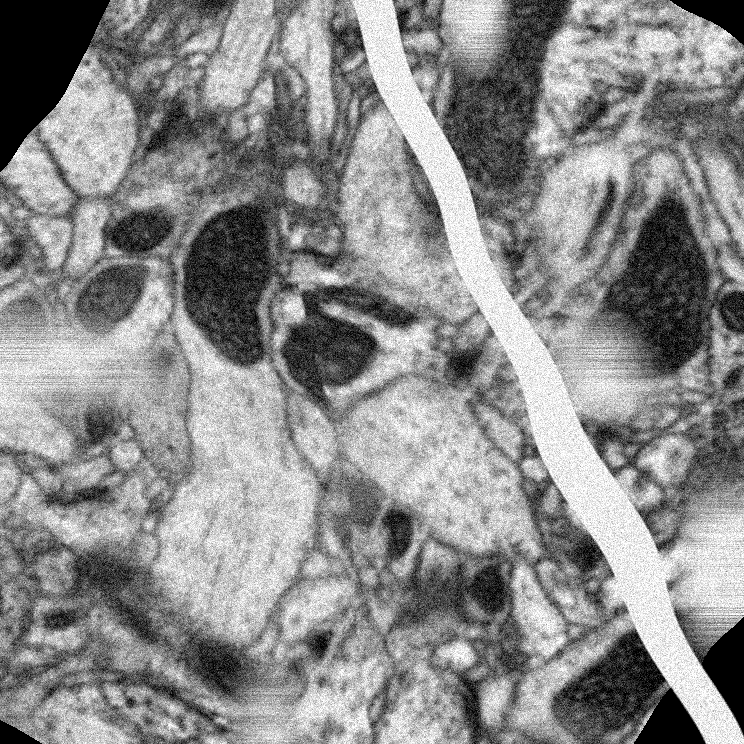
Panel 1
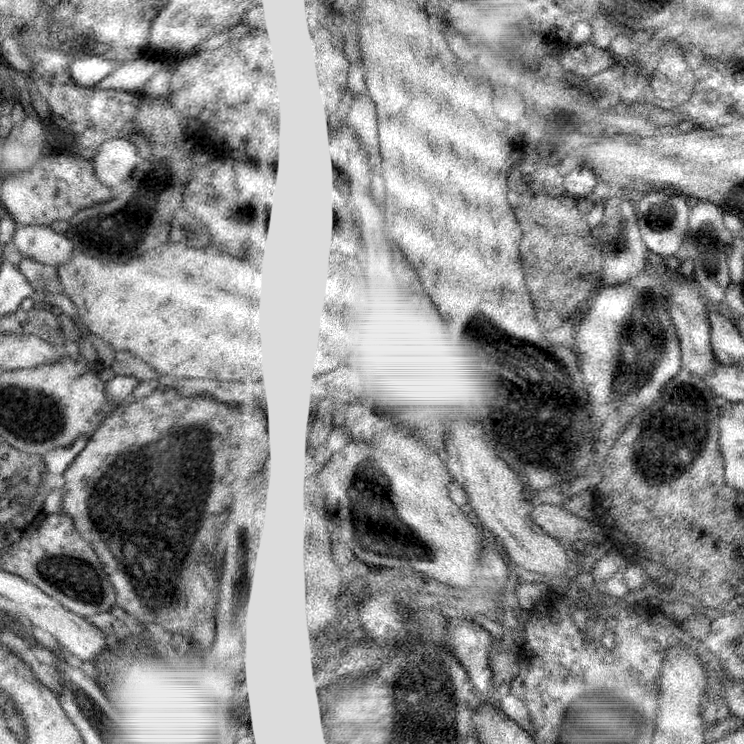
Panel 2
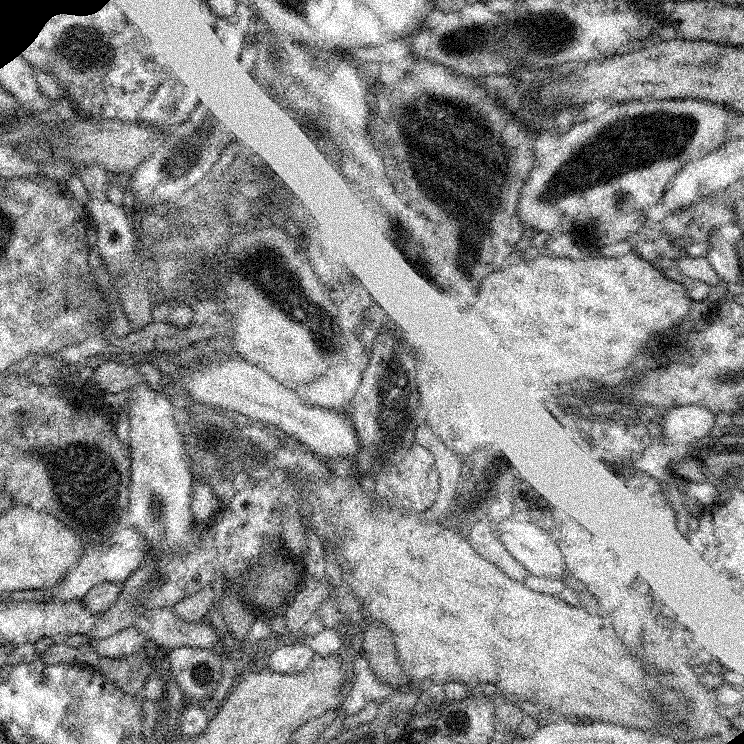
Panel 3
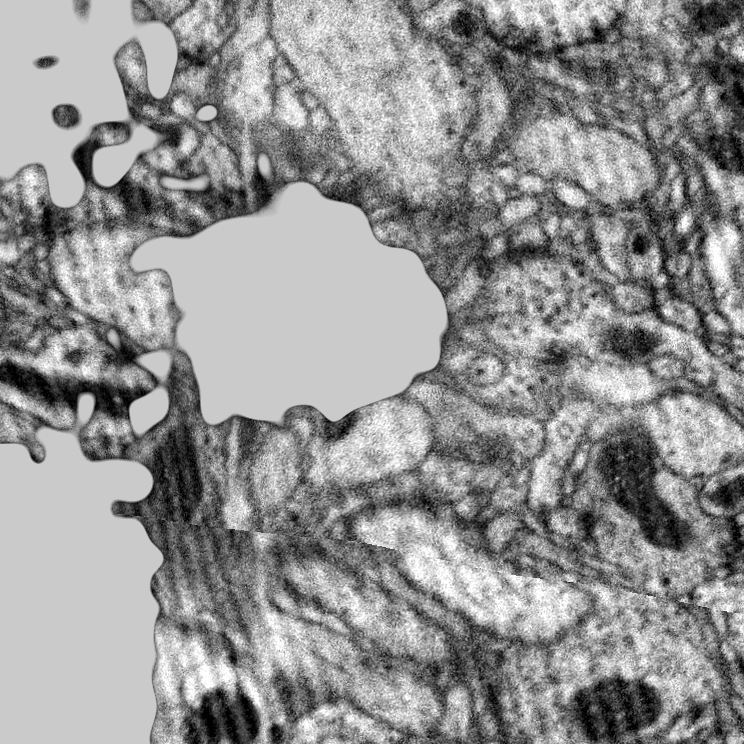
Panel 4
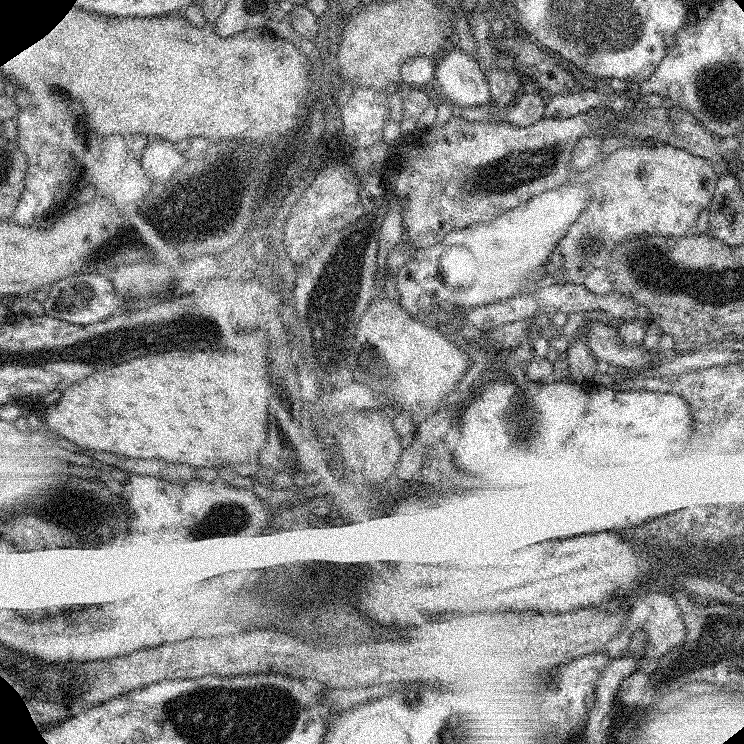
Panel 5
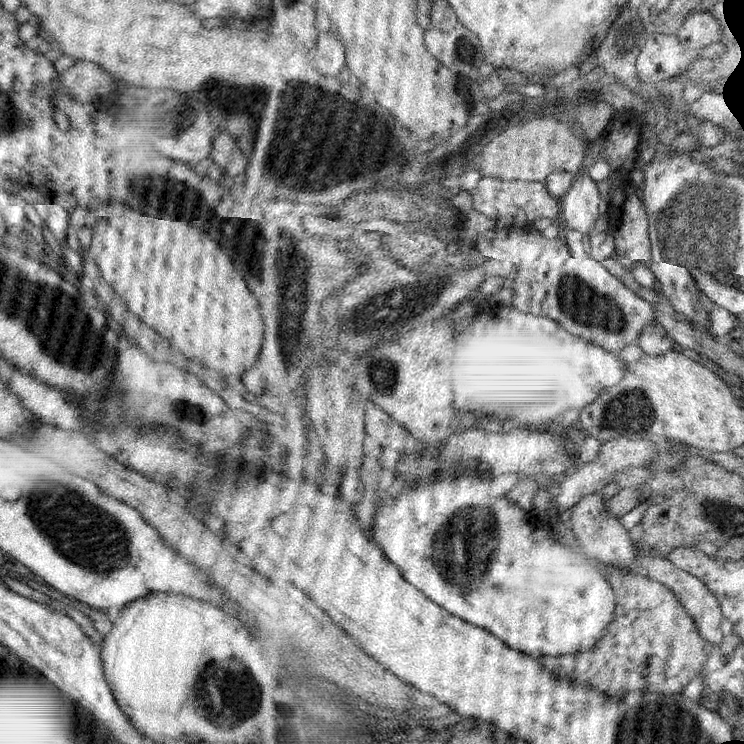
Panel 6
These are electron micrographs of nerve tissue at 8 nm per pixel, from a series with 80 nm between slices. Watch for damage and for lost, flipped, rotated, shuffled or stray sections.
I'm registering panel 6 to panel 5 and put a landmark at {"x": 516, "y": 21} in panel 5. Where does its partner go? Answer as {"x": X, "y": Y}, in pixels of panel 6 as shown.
{"x": 651, "y": 199}

